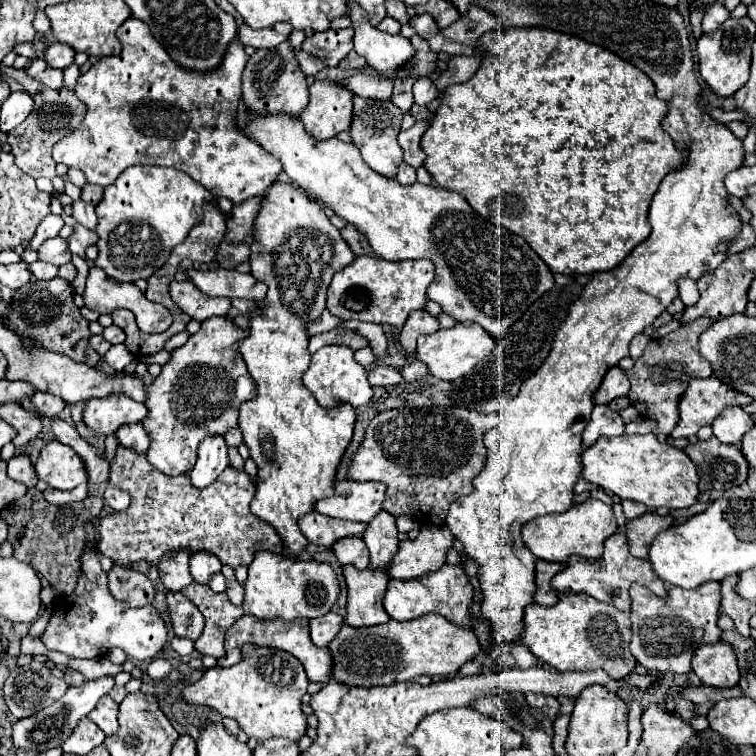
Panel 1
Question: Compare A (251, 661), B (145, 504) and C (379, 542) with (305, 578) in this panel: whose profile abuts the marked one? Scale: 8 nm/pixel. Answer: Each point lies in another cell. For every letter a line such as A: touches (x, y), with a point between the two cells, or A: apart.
A: apart
B: touches (265, 550)
C: apart

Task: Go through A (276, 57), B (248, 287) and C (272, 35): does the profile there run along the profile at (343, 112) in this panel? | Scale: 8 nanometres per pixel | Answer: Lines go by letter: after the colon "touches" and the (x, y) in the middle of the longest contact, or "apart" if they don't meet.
A: touches (308, 101)
B: apart
C: apart

